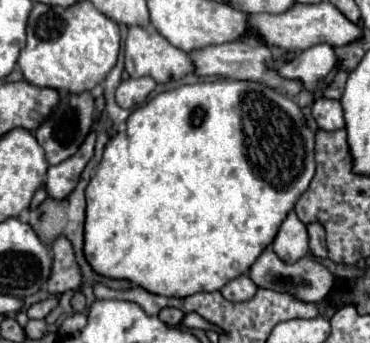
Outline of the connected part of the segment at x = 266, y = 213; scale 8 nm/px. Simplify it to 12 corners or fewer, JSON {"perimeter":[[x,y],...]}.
{"perimeter":[[256,81],[136,107],[86,187],[94,273],[250,271],[314,177]]}

